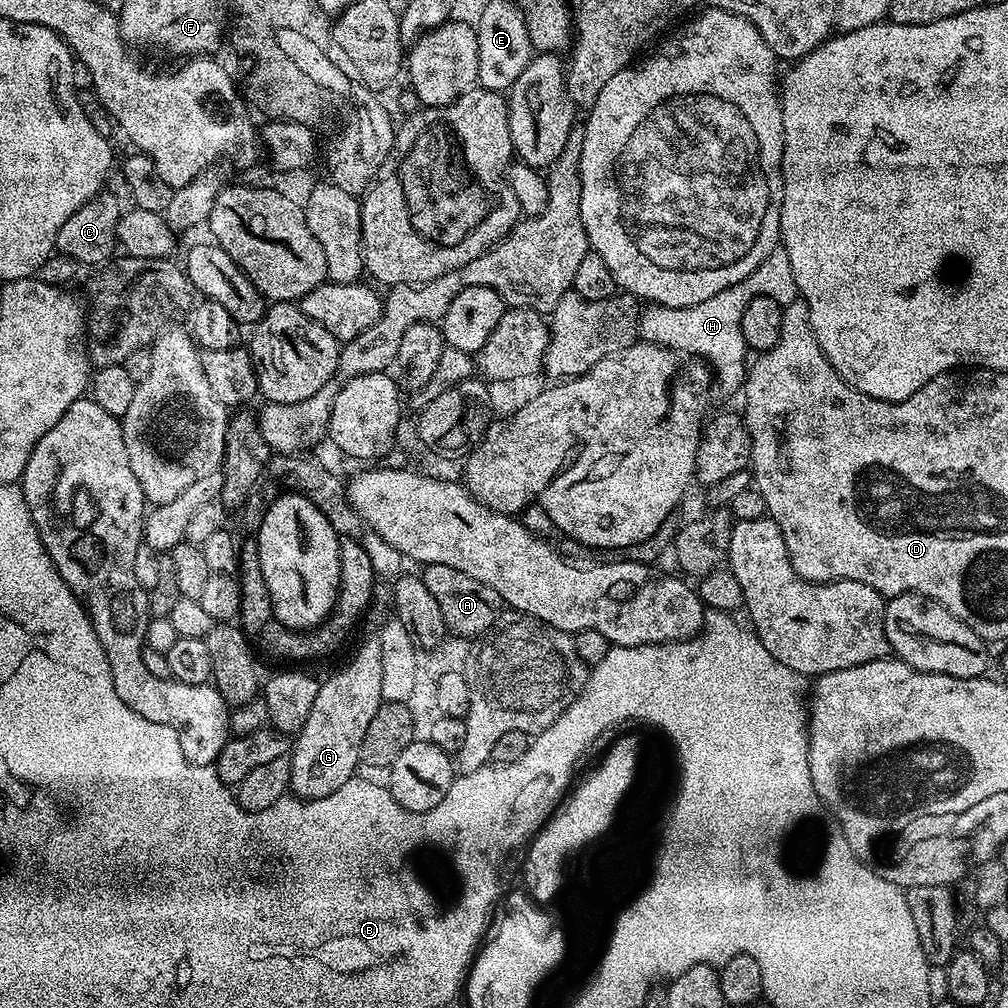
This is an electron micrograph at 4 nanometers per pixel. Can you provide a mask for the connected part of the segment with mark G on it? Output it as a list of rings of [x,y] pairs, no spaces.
[[[379,639],[364,640],[356,648],[356,653],[345,662],[327,681],[321,683],[318,698],[314,698],[314,706],[302,730],[295,733],[290,750],[291,791],[303,800],[326,797],[334,794],[349,780],[355,777],[357,766],[360,766],[362,738],[366,738],[366,730],[370,726],[374,714],[378,714],[381,704],[385,703],[382,694],[382,646]]]

